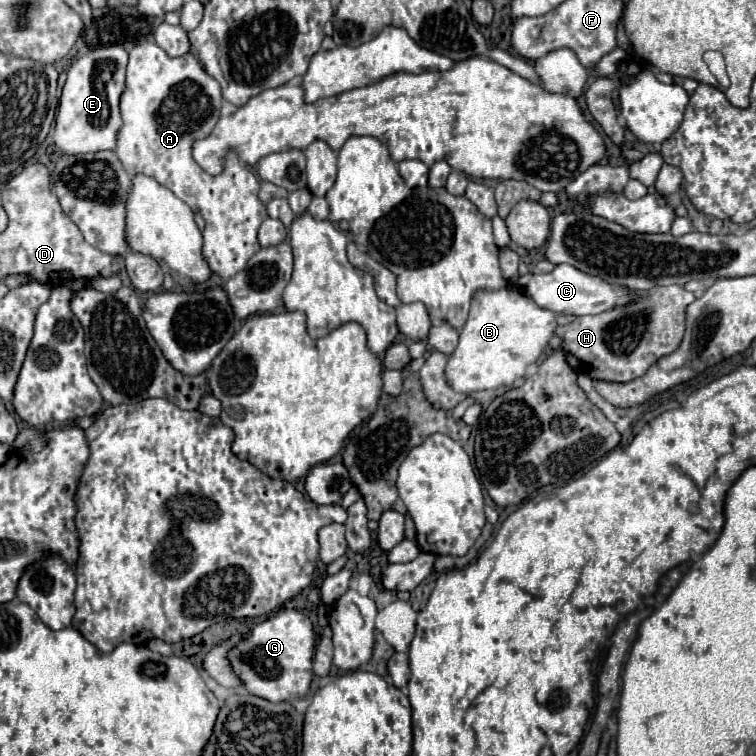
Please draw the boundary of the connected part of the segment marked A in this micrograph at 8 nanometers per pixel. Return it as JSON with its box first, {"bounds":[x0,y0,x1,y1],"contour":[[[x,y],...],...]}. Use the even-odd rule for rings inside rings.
{"bounds":[115,42,267,280],"contour":[[[145,42],[129,52],[125,90],[119,106],[123,126],[117,134],[115,154],[123,168],[131,176],[145,174],[155,178],[205,220],[203,258],[213,274],[229,280],[259,252],[257,230],[267,218],[267,210],[257,196],[261,182],[239,162],[233,150],[227,152],[223,172],[217,176],[207,174],[191,156],[193,142],[207,138],[219,120],[219,82],[203,70],[193,52],[171,58],[155,42]]]}

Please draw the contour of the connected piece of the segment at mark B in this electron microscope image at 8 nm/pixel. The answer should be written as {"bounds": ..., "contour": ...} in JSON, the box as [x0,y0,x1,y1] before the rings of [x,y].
{"bounds":[445,288,555,394],"contour":[[[519,288],[477,290],[469,318],[459,334],[459,344],[449,356],[445,378],[455,392],[463,394],[513,386],[525,374],[525,368],[543,354],[555,328],[555,312],[539,308]]]}

